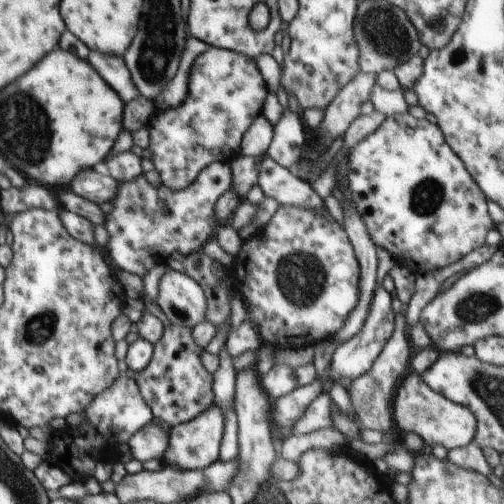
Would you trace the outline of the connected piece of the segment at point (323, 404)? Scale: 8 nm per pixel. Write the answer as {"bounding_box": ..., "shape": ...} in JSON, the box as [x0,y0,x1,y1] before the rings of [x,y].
{"bounding_box":[292,393,333,434],"shape":[[[320,393],[318,398],[308,405],[302,416],[294,423],[292,434],[308,434],[308,432],[319,428],[332,428],[333,420],[329,408],[331,402],[331,396],[328,393]]]}

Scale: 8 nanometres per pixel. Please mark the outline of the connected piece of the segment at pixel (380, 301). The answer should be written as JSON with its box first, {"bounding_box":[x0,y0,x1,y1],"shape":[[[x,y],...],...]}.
{"bounding_box":[329,284,397,381],"shape":[[[377,284],[370,301],[367,321],[364,323],[362,330],[357,332],[350,340],[342,342],[333,354],[329,367],[329,375],[333,381],[338,377],[354,380],[373,367],[374,361],[381,355],[384,345],[393,335],[396,308],[397,302],[394,295],[386,291],[381,284]]]}

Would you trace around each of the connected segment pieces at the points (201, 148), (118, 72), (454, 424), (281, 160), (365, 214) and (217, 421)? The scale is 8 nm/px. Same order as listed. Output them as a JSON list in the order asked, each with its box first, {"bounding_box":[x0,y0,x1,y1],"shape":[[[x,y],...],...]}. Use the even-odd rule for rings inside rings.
[{"bounding_box":[146,47,269,191],"shape":[[[209,47],[204,54],[200,54],[196,58],[196,62],[192,66],[190,92],[188,92],[186,101],[175,109],[156,111],[151,117],[146,126],[150,137],[149,148],[153,153],[151,161],[155,170],[160,174],[162,186],[171,191],[185,189],[209,164],[216,161],[230,163],[238,156],[241,140],[252,121],[263,111],[263,104],[269,93],[254,59],[254,57],[236,51]]]},{"bounding_box":[87,51,141,104],"shape":[[[90,51],[89,56],[90,58],[87,58],[88,62],[110,84],[110,88],[114,88],[118,92],[118,96],[124,104],[141,96],[138,87],[132,80],[127,64],[122,58],[118,58],[118,55],[108,56],[92,51]]]},{"bounding_box":[395,370,477,450],"shape":[[[410,370],[395,392],[395,417],[402,432],[414,432],[425,442],[428,449],[440,445],[452,450],[462,448],[474,440],[477,431],[477,420],[468,407],[448,400],[442,393],[432,390],[423,378]]]},{"bounding_box":[267,109,306,169],"shape":[[[284,109],[280,122],[273,128],[273,139],[267,154],[280,166],[294,169],[303,158],[306,142],[300,116],[290,109]]]},{"bounding_box":[348,113,493,275],"shape":[[[410,113],[395,114],[385,117],[383,123],[377,129],[372,131],[364,140],[361,140],[348,156],[349,160],[349,188],[351,190],[351,198],[355,207],[359,210],[363,222],[366,223],[367,231],[370,233],[371,239],[375,242],[375,246],[383,246],[390,252],[393,260],[402,266],[408,268],[414,275],[432,270],[450,268],[455,262],[464,258],[469,252],[480,248],[485,244],[486,234],[493,228],[493,221],[488,213],[486,206],[486,196],[476,181],[471,177],[465,164],[454,154],[453,148],[446,142],[441,128],[437,124],[433,124],[427,119],[417,119]]]},{"bounding_box":[162,404,224,471],"shape":[[[216,404],[190,422],[180,423],[169,431],[169,445],[162,458],[165,466],[185,471],[202,470],[219,460],[220,442],[224,434],[224,414]]]}]

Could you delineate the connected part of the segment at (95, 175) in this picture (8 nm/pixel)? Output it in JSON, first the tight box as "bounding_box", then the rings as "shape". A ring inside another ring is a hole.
{"bounding_box":[69,168,119,204],"shape":[[[100,168],[86,169],[73,178],[69,189],[96,204],[104,204],[117,197],[119,182]]]}

